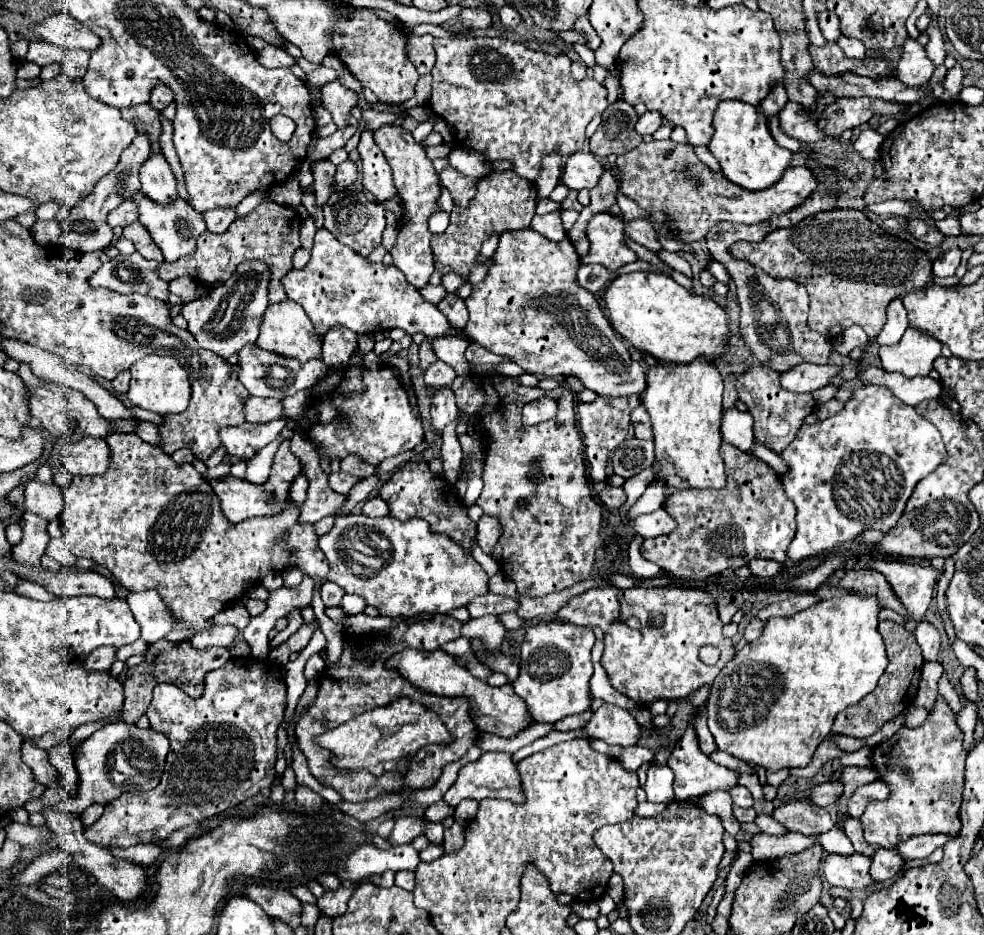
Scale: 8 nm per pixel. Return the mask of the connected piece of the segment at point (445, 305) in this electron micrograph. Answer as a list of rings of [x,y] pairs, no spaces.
[[[447,294],[443,298],[443,302],[437,304],[437,308],[451,320],[451,324],[455,328],[465,328],[467,324],[467,318],[469,318],[469,312],[465,308],[465,302],[461,298],[457,298],[455,294]]]

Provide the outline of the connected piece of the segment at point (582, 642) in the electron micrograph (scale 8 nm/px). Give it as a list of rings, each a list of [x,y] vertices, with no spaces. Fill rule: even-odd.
[[[541,622],[527,628],[521,648],[521,672],[513,682],[513,690],[533,712],[533,720],[553,724],[563,716],[581,714],[591,708],[589,680],[593,676],[593,642],[595,634],[591,628],[575,626],[569,622]],[[529,668],[533,668],[533,676],[529,674]]]

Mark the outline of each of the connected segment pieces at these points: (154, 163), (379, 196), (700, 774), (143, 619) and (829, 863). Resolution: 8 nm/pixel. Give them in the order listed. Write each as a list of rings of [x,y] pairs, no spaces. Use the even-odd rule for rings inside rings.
[[[163,154],[151,156],[141,168],[141,192],[157,204],[173,204],[177,198],[175,176]]]
[[[371,132],[361,134],[359,142],[359,154],[363,164],[363,186],[375,196],[377,204],[383,204],[397,196],[397,190],[393,186],[391,168],[385,160],[385,156],[379,152],[379,146],[373,142]]]
[[[693,726],[687,728],[685,736],[679,740],[675,750],[671,752],[669,766],[675,774],[675,798],[679,801],[699,798],[699,796],[715,790],[729,791],[733,786],[739,784],[737,772],[715,764],[711,758],[707,758],[707,756],[703,756],[703,752],[699,752],[699,742],[697,742],[697,734],[695,734]]]
[[[143,590],[143,592],[129,592],[125,598],[135,620],[141,626],[141,638],[147,644],[153,644],[167,636],[167,632],[177,624],[171,612],[167,612],[167,606],[163,600],[159,600],[159,594],[155,590]]]
[[[829,854],[823,862],[823,874],[831,886],[843,886],[849,890],[855,888],[867,888],[873,884],[873,878],[869,876],[869,856],[853,854],[849,858]]]

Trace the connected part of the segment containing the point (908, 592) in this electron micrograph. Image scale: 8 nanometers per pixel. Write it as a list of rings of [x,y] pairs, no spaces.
[[[875,562],[875,570],[889,580],[893,592],[907,608],[911,620],[905,622],[905,628],[913,632],[931,604],[933,586],[937,584],[941,570],[933,566],[917,566],[905,562]]]

